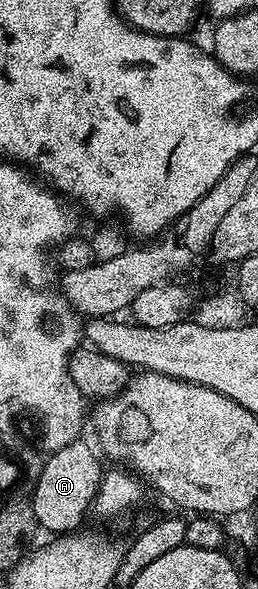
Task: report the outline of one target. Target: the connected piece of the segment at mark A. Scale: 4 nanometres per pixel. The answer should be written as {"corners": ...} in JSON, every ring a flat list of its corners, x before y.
{"corners":[[76,441,65,445,65,449,57,449,50,452,46,456,47,464,39,471,39,480,35,483,35,495,32,494,30,496,30,501,33,505,36,524,42,530,44,527,47,531,55,531,51,533,74,532,82,524,79,522,86,517,87,511,89,515,89,512,92,510,95,502,95,494,99,491,99,482,103,479,104,468,102,466,99,467,100,456,97,454,96,448,94,446,91,448,89,444,83,442]]}

